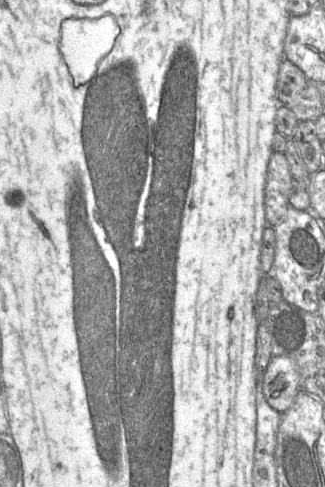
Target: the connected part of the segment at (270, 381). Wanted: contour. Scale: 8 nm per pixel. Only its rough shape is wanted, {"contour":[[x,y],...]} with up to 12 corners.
{"contour":[[273,356],[263,377],[267,402],[286,412],[301,391],[296,363]]}

